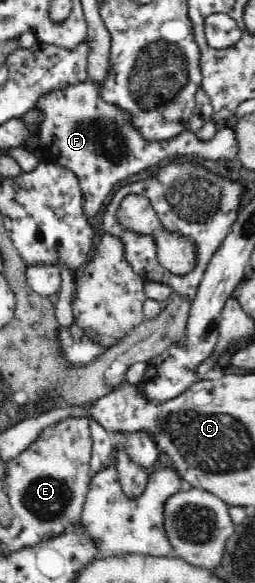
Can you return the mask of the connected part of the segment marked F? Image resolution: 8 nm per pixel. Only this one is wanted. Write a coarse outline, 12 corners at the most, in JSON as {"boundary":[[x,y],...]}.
{"boundary":[[100,82],[36,106],[45,164],[75,173],[85,215],[161,160],[238,157],[231,128],[147,141]]}

